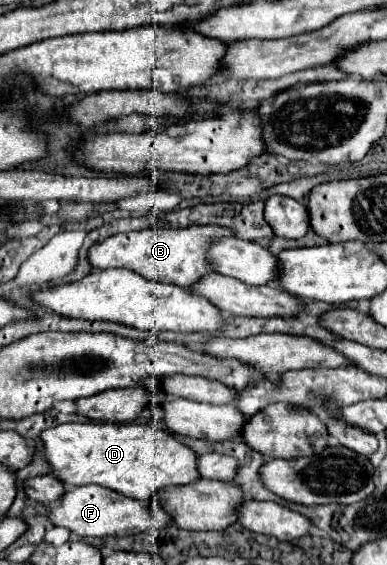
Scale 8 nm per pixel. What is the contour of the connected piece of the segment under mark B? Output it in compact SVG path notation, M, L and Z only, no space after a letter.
M187 227L187 229L143 229L111 235L99 243L95 243L87 261L93 269L109 269L123 267L145 275L155 283L173 283L179 287L191 287L201 275L211 273L209 263L205 263L205 251L209 249L211 239L221 239L233 235L231 231L221 231L221 227Z

